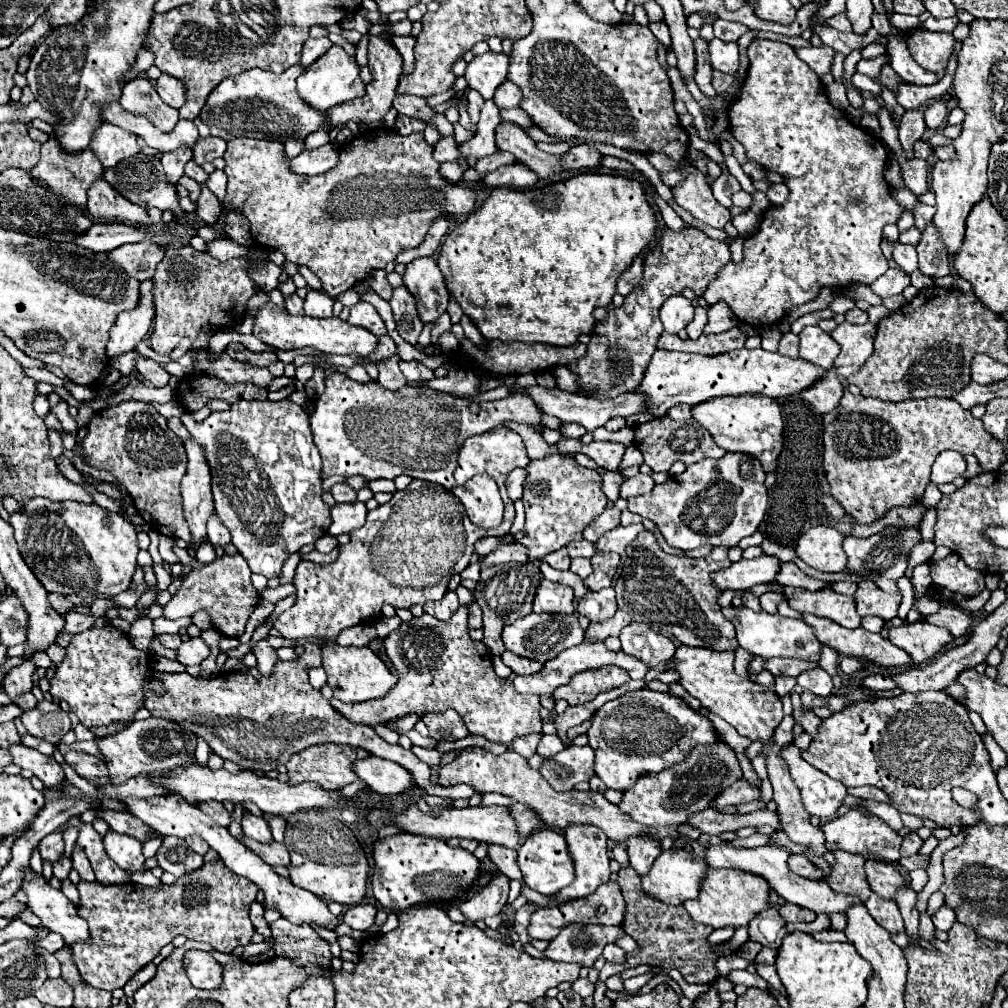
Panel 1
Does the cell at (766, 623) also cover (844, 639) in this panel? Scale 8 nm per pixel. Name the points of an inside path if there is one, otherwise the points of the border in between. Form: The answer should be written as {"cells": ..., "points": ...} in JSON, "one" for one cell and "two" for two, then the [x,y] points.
{"cells":"two","points":[[802,619],[803,622],[806,622],[809,626],[811,626],[811,628],[814,628],[815,634],[820,643]]}

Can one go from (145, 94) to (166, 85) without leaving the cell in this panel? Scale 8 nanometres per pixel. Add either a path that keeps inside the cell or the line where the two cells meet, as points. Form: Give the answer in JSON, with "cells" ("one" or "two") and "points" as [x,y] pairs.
{"cells":"two","points":[[153,82],[156,91],[159,93],[159,96],[161,97],[161,100],[163,100],[163,102],[165,104],[168,104],[171,108],[178,109]]}

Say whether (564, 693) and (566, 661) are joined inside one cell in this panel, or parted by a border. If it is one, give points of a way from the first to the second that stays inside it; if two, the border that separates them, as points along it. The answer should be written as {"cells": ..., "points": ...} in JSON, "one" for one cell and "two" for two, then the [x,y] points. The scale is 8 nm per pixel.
{"cells":"two","points":[[553,695],[557,688],[567,685],[577,672],[597,669],[607,664],[614,664],[620,669],[627,671],[627,674],[632,679]]}

